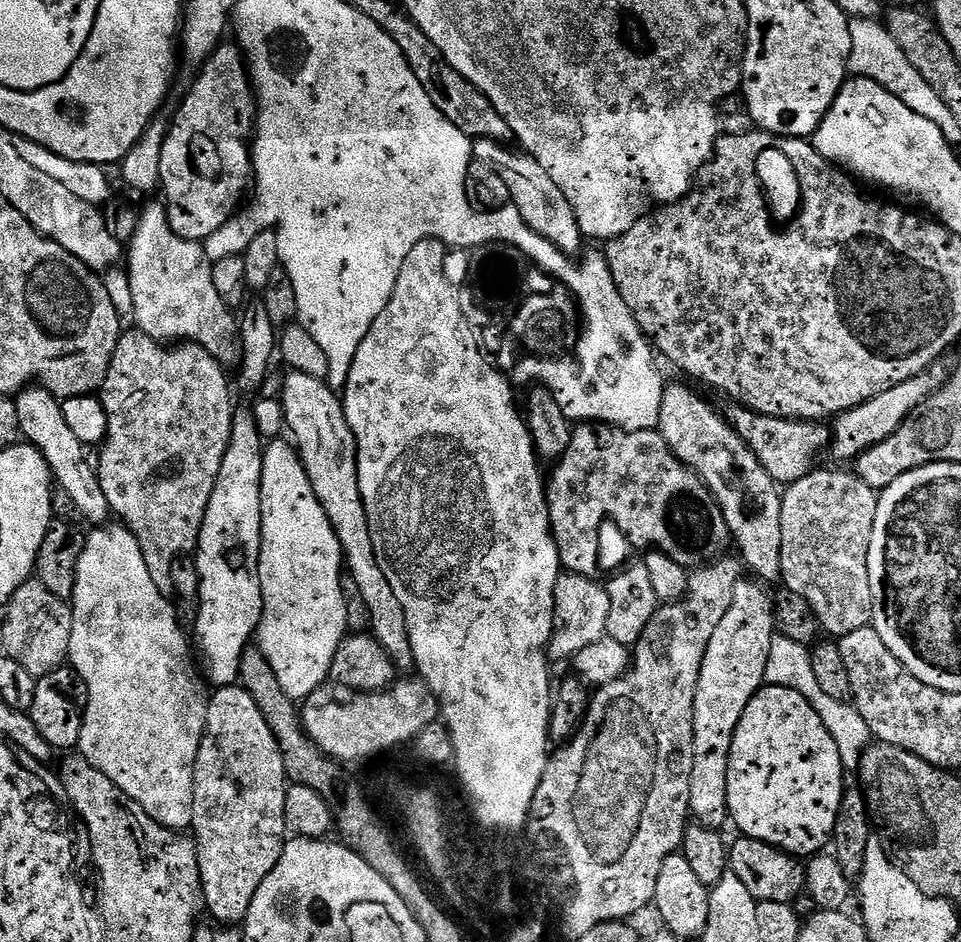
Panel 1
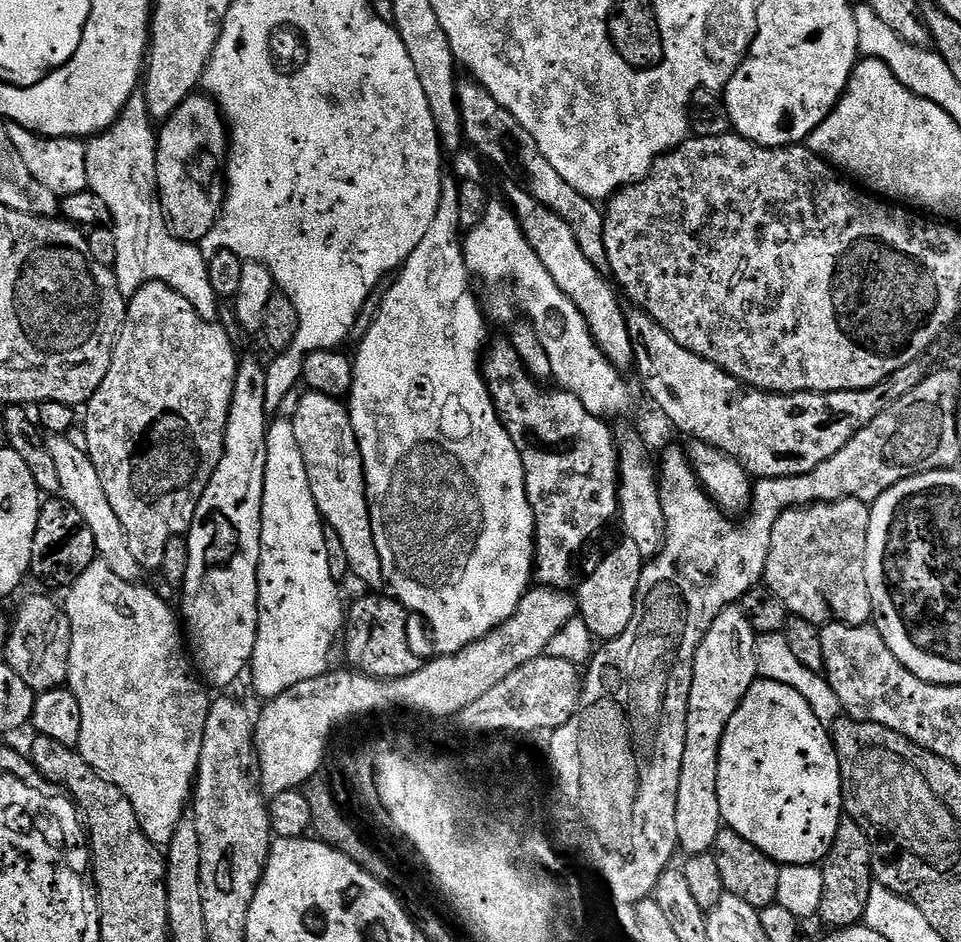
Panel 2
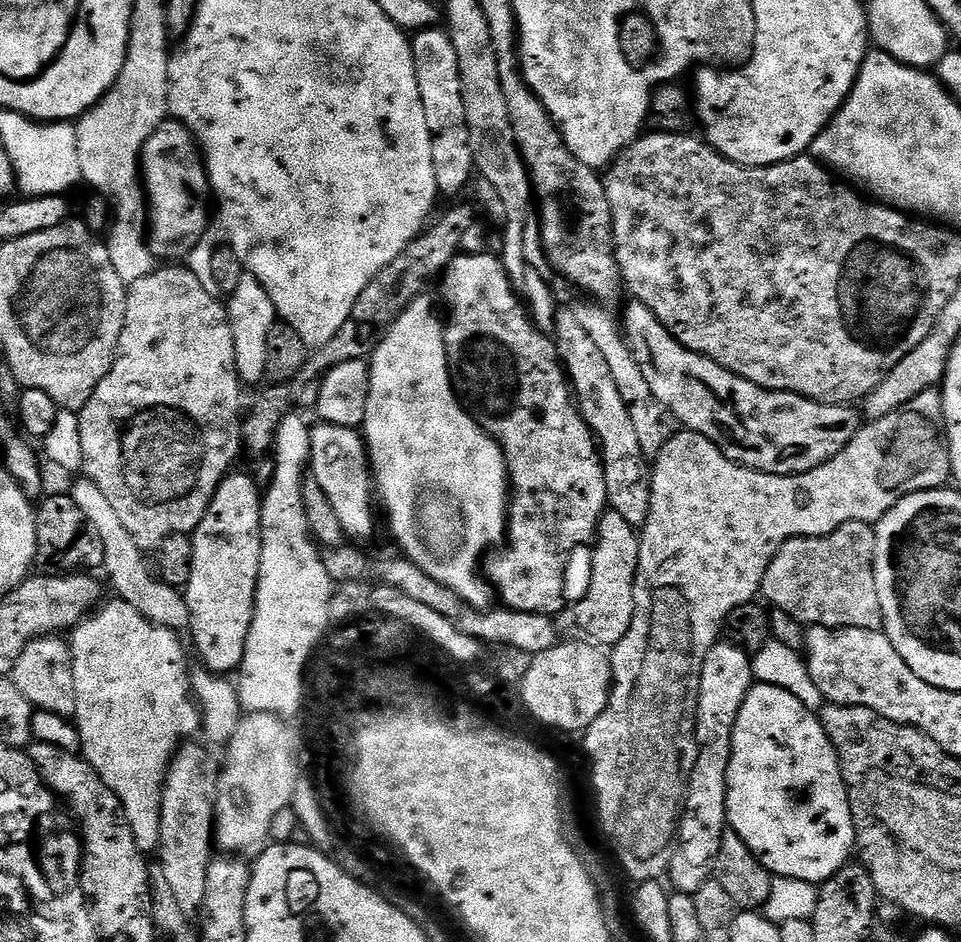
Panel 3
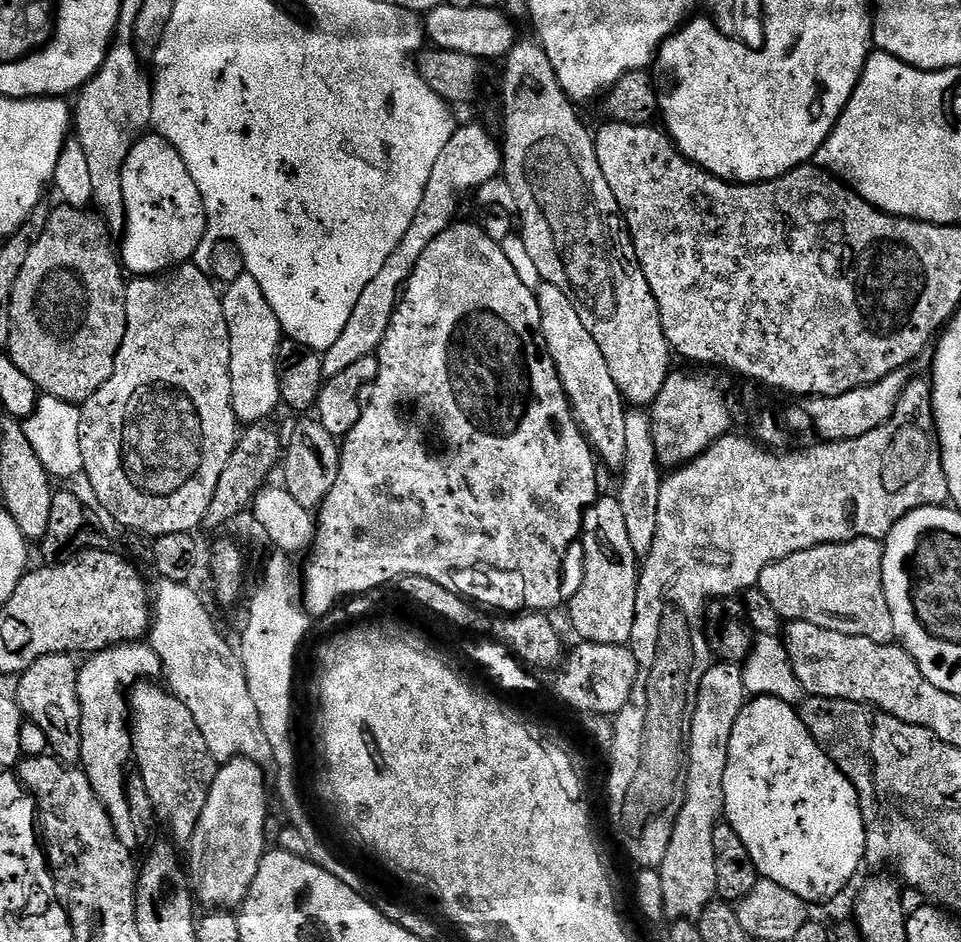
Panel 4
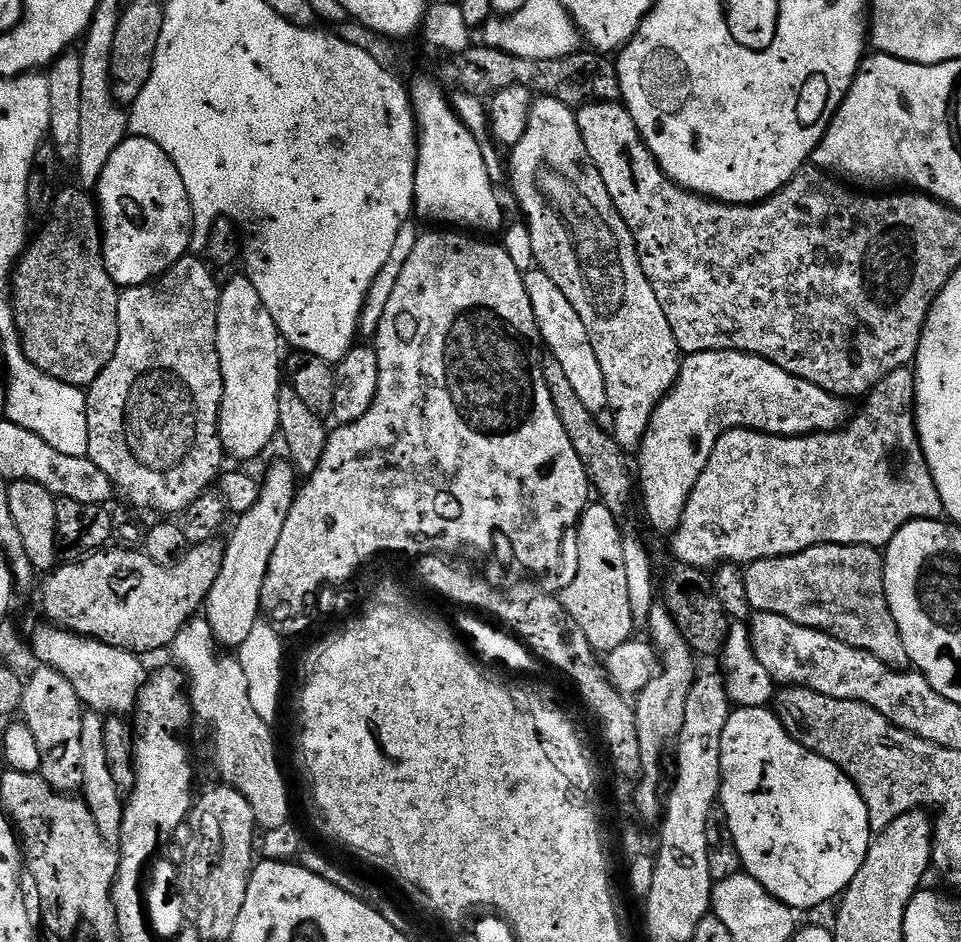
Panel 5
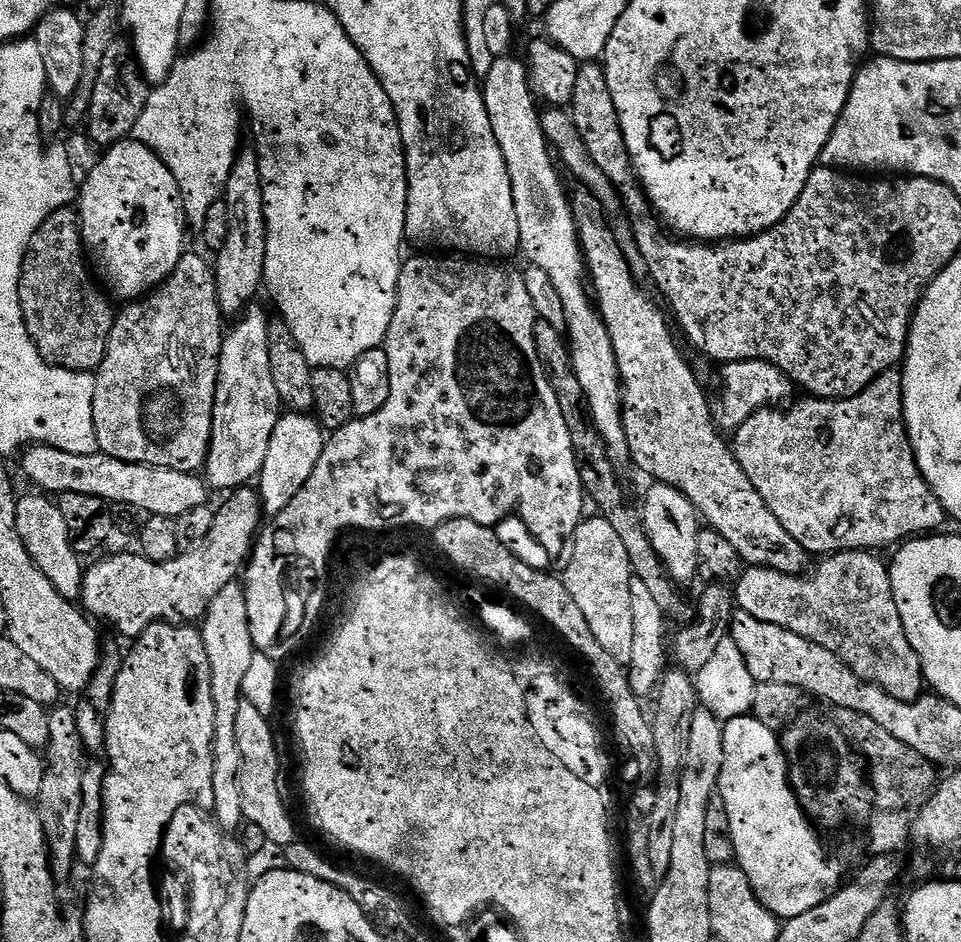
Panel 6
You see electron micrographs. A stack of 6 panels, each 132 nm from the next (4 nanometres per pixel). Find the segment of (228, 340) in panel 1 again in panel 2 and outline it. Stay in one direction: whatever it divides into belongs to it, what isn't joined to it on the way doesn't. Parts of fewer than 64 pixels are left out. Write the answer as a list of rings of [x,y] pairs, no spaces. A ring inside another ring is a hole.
[[[137,94],[131,96],[128,105],[124,108],[124,113],[107,132],[91,137],[86,144],[88,187],[94,194],[98,194],[98,198],[102,198],[102,202],[106,202],[106,207],[110,209],[112,215],[110,227],[114,234],[114,243],[118,246],[118,258],[114,269],[118,286],[126,298],[131,298],[144,284],[165,284],[178,290],[178,294],[182,294],[182,298],[186,298],[186,302],[190,302],[204,320],[215,321],[218,298],[214,294],[214,286],[210,286],[208,260],[205,253],[197,245],[177,238],[170,227],[164,205],[160,202],[156,169],[157,139],[157,125],[153,121],[143,95]]]

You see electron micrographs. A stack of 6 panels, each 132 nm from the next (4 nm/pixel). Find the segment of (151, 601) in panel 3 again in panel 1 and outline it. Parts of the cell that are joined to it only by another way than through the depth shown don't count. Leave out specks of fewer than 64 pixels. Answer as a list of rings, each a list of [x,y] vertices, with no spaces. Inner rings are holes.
[[[39,386],[25,388],[15,397],[15,401],[21,437],[44,454],[59,488],[66,490],[74,498],[83,519],[92,526],[107,525],[112,516],[112,508],[106,502],[106,494],[102,494],[102,482],[93,461],[91,464],[84,453],[87,452],[86,445],[78,442],[62,415],[61,401]]]

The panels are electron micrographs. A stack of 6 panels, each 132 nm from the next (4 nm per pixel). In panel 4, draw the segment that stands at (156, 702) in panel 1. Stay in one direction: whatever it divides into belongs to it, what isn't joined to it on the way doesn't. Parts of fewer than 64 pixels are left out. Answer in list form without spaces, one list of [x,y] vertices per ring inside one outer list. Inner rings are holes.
[[[144,642],[117,644],[101,652],[93,652],[85,664],[79,665],[78,702],[80,703],[80,759],[79,767],[90,778],[94,794],[110,814],[110,820],[122,846],[137,847],[138,829],[134,814],[130,814],[128,801],[128,778],[133,763],[132,730],[130,716],[126,711],[126,690],[161,675],[160,655]]]

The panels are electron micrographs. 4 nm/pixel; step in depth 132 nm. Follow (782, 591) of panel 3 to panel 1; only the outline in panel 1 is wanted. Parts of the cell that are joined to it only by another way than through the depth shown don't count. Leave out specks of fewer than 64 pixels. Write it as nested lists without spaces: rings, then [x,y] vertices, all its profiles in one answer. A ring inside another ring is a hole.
[[[813,470],[783,489],[780,580],[783,587],[810,602],[821,629],[833,637],[872,623],[874,598],[870,594],[868,551],[877,514],[877,489],[852,470]]]

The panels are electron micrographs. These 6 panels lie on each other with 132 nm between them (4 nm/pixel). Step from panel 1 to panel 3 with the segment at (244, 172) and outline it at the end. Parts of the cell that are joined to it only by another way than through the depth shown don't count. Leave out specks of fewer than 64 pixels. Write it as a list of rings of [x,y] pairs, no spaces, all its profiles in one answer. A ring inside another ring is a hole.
[[[169,118],[160,123],[154,134],[150,134],[142,153],[142,183],[150,209],[153,253],[160,258],[165,256],[168,262],[179,261],[176,260],[179,256],[188,256],[192,251],[195,253],[208,228],[210,185],[204,157],[186,125]]]

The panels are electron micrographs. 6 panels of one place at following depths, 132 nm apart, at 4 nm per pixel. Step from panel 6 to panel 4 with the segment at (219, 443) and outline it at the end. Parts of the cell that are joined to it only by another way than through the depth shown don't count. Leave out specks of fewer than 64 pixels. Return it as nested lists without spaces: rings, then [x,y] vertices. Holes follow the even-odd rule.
[[[243,275],[238,277],[233,284],[227,285],[223,289],[222,299],[224,301],[224,317],[228,323],[228,329],[230,330],[230,378],[232,379],[232,397],[234,398],[234,414],[236,419],[240,421],[241,425],[251,426],[267,421],[268,415],[275,410],[276,407],[281,407],[282,401],[280,398],[280,380],[276,376],[276,352],[280,349],[280,342],[282,339],[282,333],[280,331],[280,323],[278,318],[274,314],[274,310],[270,306],[270,302],[266,300],[266,294],[262,294],[262,286],[258,286],[258,282],[254,277],[250,275]]]

